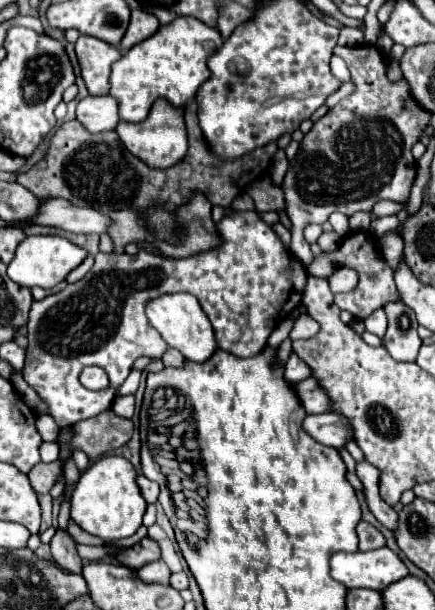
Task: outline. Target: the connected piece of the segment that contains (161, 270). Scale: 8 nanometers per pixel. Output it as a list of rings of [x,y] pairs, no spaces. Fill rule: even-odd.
[[[236,211],[224,217],[218,223],[218,231],[224,243],[216,249],[206,253],[198,253],[188,259],[160,259],[146,251],[138,251],[136,257],[126,253],[112,255],[112,253],[98,253],[94,259],[94,267],[86,273],[84,279],[78,283],[66,285],[60,293],[48,295],[42,301],[32,303],[30,321],[28,321],[28,349],[26,349],[26,363],[22,375],[26,383],[48,403],[50,415],[58,423],[58,427],[76,425],[82,419],[94,417],[106,409],[110,409],[114,401],[116,389],[124,383],[130,375],[134,361],[138,357],[162,357],[168,345],[162,341],[160,333],[148,323],[146,319],[146,303],[162,295],[162,287],[166,285],[166,293],[192,293],[204,313],[208,315],[216,341],[220,349],[234,353],[236,357],[254,357],[258,355],[274,331],[274,327],[284,321],[302,301],[302,293],[306,287],[306,269],[302,263],[282,245],[276,231],[262,221],[256,211]],[[88,365],[102,367],[110,377],[110,387],[104,391],[88,391],[80,385],[78,377],[80,371]]]

